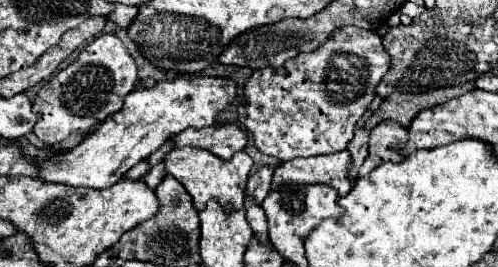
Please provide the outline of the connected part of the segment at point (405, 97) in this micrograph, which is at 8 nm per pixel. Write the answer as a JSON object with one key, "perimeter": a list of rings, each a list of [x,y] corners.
{"perimeter":[[[464,83],[460,87],[444,87],[444,89],[434,89],[434,91],[426,91],[426,93],[392,93],[390,97],[386,97],[382,101],[380,109],[374,111],[374,115],[366,121],[364,129],[372,129],[380,121],[386,121],[386,119],[398,121],[400,125],[408,127],[420,111],[436,107],[448,99],[460,97],[472,89],[476,89],[474,83]]]}

